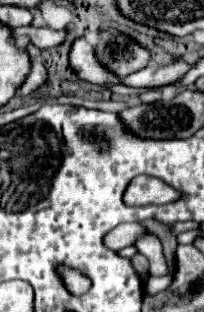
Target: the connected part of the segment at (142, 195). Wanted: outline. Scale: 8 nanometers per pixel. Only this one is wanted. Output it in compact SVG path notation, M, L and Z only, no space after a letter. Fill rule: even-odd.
M136 176L126 192L124 192L124 204L128 206L148 206L148 204L166 204L170 200L176 200L180 194L164 184L160 178L154 176Z

